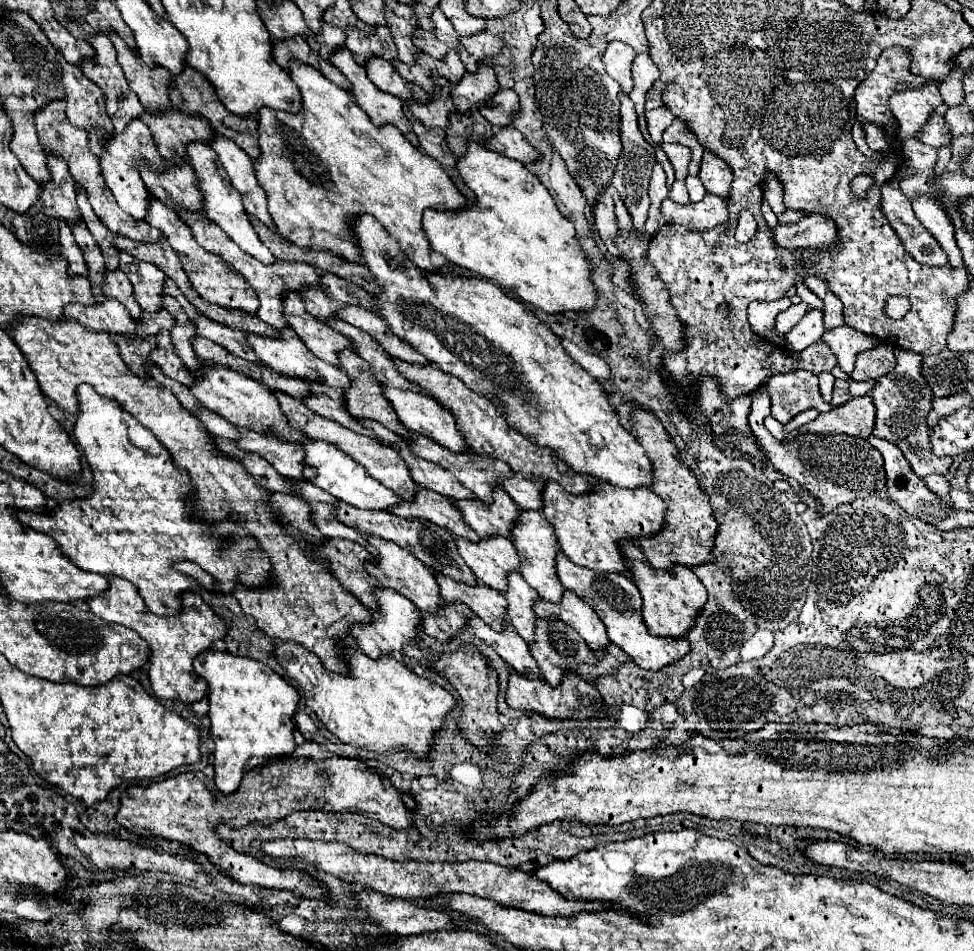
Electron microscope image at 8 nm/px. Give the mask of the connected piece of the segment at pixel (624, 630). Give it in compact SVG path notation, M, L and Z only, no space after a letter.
M563 552L557 554L557 576L567 590L575 592L583 602L587 602L599 614L601 622L607 626L609 640L617 644L625 654L629 654L639 668L661 670L669 664L679 662L685 654L691 652L687 640L663 640L647 632L647 626L641 616L641 594L627 576L619 576L615 572L607 574L607 572L591 572L589 568L579 568L571 560L567 560Z

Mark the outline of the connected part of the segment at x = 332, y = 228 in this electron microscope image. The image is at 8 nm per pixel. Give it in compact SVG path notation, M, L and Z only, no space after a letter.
M291 62L289 74L301 90L303 110L299 114L285 114L279 110L261 108L257 116L261 158L253 160L255 176L259 184L265 186L269 212L277 224L277 232L299 248L329 250L335 256L351 262L351 250L345 248L345 240L357 240L351 228L353 218L371 214L395 240L399 240L413 264L427 272L441 272L441 268L435 266L429 258L431 246L421 226L423 210L461 210L467 206L467 200L455 188L443 168L439 168L439 162L413 148L397 128L391 128L391 124L387 128L371 126L367 114L353 102L353 96L329 82L317 68L301 62Z

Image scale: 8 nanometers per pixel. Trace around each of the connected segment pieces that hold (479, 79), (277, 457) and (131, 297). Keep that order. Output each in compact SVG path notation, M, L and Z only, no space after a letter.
M485 64L483 68L479 68L477 74L467 72L467 76L463 76L463 80L453 86L451 96L459 112L471 114L471 110L477 110L483 104L487 104L497 90L499 84L493 74L493 66Z
M239 428L243 432L243 440L237 442L237 446L245 452L255 452L263 456L269 464L275 466L275 470L289 478L289 480L305 480L303 466L305 466L305 450L297 444L281 444L271 434L259 434L249 428Z
M107 270L107 278L105 278L105 296L113 296L117 298L129 312L135 320L141 318L141 306L139 302L135 300L135 294L133 294L133 286L129 282L129 278L121 272L121 270L115 270L115 272L109 272Z

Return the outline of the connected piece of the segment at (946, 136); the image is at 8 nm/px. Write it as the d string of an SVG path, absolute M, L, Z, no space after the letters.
M929 118L917 136L919 136L917 140L923 140L923 144L929 144L933 148L947 146L953 138L943 118Z

